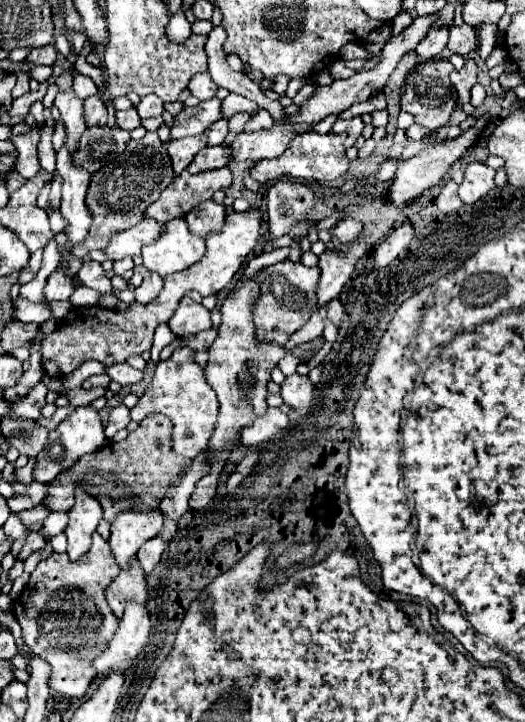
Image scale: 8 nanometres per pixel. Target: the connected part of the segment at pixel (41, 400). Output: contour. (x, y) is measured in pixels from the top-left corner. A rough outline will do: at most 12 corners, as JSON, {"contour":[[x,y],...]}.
{"contour":[[43,382],[17,402],[5,400],[13,419],[37,418],[49,392]]}

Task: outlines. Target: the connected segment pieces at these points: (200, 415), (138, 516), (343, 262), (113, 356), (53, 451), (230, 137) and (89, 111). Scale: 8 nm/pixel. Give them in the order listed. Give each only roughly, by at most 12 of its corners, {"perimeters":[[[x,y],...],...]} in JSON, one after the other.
{"perimeters":[[[179,348],[159,362],[133,421],[173,420],[173,452],[195,458],[215,430],[219,402]],[[125,510],[109,546],[121,568],[163,526],[161,512]],[[365,244],[319,254],[317,308],[337,298]],[[225,210],[197,264],[149,304],[71,308],[41,338],[43,372],[107,366],[151,348],[195,290],[221,292],[253,252],[257,210]],[[77,406],[37,454],[33,478],[51,482],[107,444],[101,418]],[[239,112],[229,118],[229,134],[225,138],[227,146],[243,132],[251,114]],[[99,96],[85,100],[89,126],[107,124],[107,108]]]}

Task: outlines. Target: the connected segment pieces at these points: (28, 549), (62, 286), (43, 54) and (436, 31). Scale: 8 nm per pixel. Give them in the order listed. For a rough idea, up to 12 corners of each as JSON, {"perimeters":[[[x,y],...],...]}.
{"perimeters":[[[29,532],[17,560],[25,560],[47,544],[39,532]],[[59,268],[47,278],[47,300],[69,300],[73,284]],[[53,44],[33,48],[27,60],[53,66],[57,50]],[[433,24],[417,46],[419,62],[441,54],[449,40],[445,24]]]}

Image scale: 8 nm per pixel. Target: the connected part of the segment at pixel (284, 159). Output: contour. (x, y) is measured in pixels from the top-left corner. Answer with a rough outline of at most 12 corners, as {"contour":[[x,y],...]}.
{"contour":[[305,132],[253,180],[337,180],[349,170],[341,134]]}

